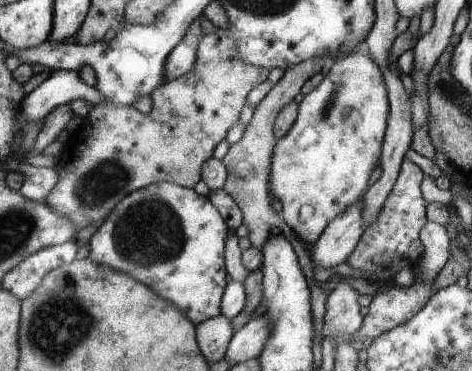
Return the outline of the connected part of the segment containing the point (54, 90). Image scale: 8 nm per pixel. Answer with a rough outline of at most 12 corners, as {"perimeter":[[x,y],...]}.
{"perimeter":[[55,70],[22,99],[25,122],[82,99],[102,104],[76,71]]}

